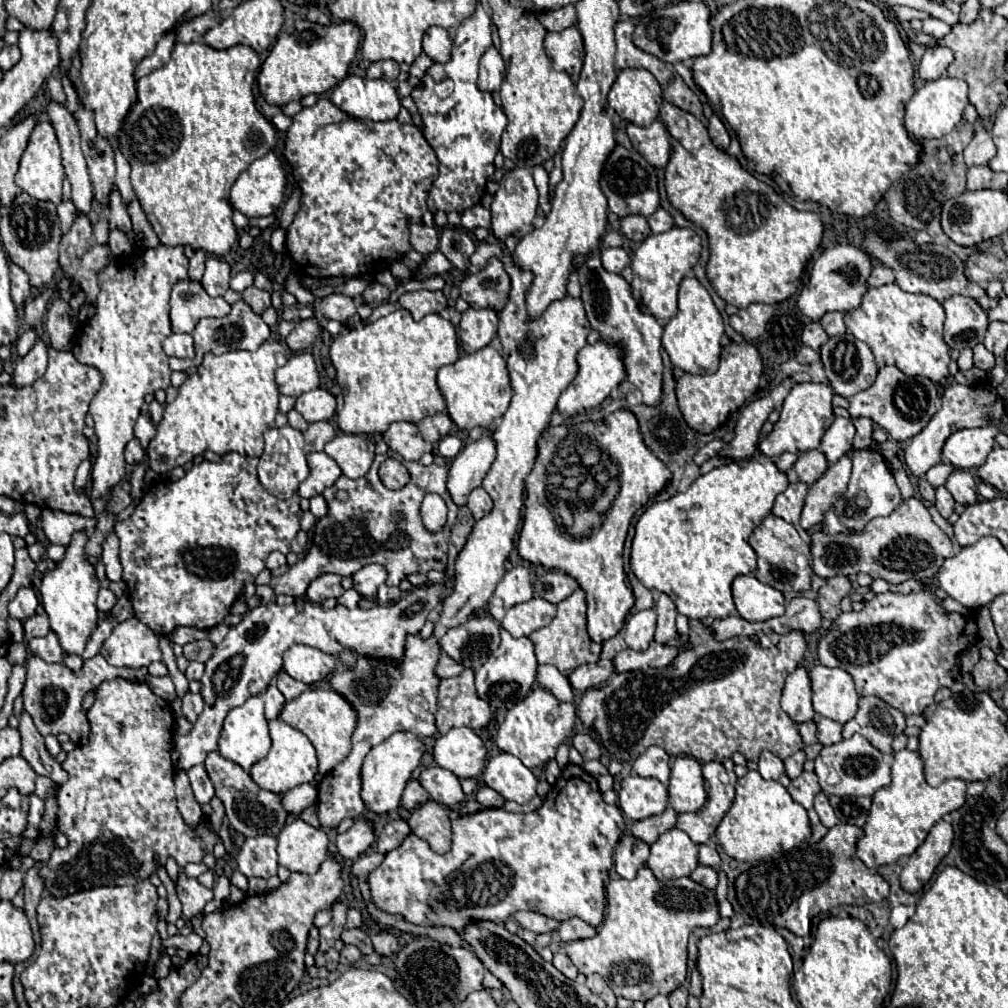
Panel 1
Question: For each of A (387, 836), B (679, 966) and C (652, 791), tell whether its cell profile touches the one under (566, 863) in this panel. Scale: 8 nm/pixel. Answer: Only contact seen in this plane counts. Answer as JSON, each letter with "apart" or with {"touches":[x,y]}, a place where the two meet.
{"A":{"touches":[399,844]},"B":{"touches":[605,903]},"C":{"touches":[620,810]}}

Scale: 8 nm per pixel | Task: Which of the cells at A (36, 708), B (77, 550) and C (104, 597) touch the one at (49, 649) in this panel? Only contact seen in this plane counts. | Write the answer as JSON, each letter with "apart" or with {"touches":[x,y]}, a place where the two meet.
{"A":{"touches":[44,660]},"B":{"touches":[59,641]},"C":"apart"}

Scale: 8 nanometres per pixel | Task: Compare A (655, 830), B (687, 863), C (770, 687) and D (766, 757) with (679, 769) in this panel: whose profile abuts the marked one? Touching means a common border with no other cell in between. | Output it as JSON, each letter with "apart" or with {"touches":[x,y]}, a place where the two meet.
{"A":{"touches":[673,808]},"B":"apart","C":{"touches":[690,756]},"D":"apart"}

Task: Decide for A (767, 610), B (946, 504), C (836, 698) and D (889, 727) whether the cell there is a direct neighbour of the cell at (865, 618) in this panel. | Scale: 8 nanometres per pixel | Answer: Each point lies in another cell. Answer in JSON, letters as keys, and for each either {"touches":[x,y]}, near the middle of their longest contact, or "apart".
{"A":"apart","B":"apart","C":{"touches":[846,672]},"D":{"touches":[884,702]}}

